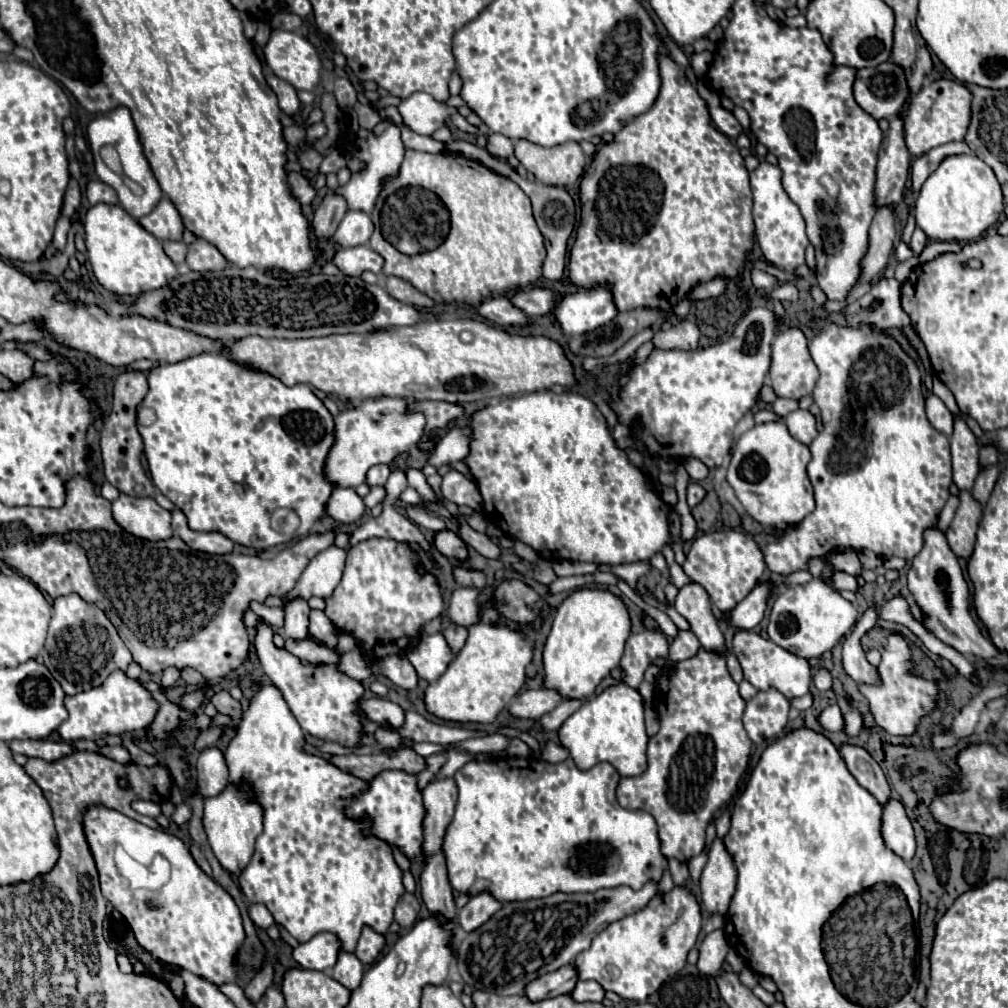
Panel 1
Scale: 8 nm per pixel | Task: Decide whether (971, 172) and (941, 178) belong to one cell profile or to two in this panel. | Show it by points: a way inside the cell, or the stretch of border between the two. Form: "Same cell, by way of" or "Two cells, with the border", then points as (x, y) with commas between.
Same cell, by way of (956, 174)

